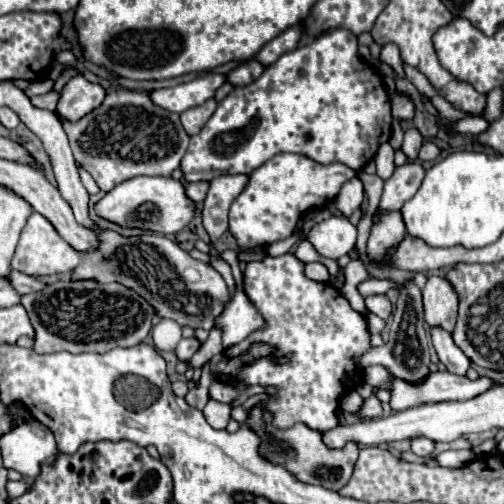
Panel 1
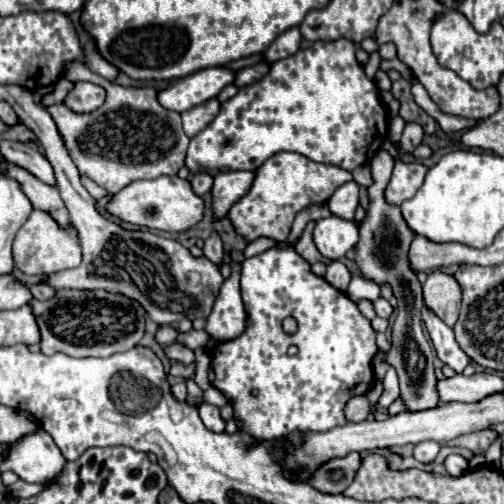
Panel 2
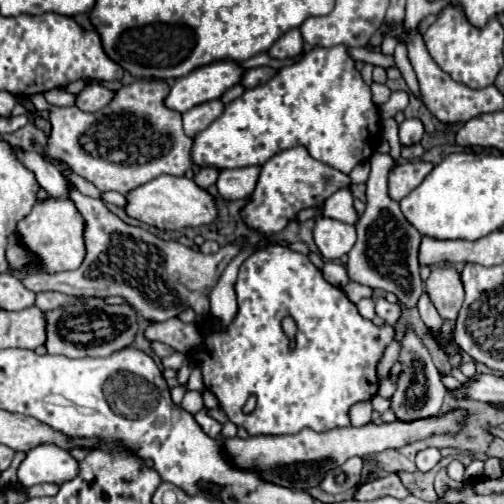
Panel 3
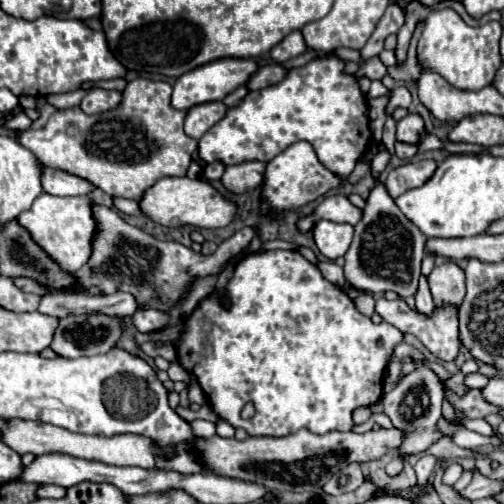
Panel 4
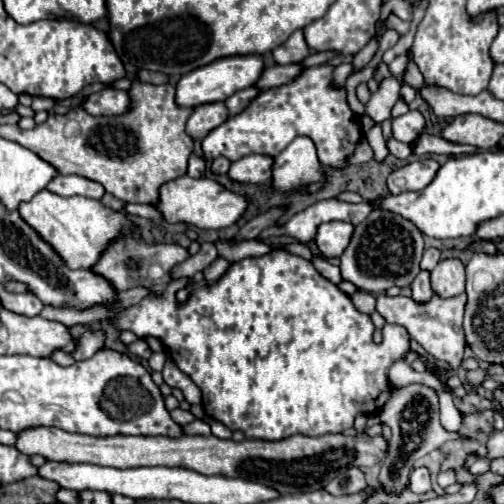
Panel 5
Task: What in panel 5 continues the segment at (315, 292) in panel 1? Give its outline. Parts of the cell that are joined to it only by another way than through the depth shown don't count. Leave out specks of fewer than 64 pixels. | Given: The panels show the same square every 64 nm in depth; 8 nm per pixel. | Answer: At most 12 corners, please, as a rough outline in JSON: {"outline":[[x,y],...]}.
{"outline":[[274,248],[178,306],[160,338],[206,414],[246,438],[378,414],[408,332],[372,340],[312,262]]}

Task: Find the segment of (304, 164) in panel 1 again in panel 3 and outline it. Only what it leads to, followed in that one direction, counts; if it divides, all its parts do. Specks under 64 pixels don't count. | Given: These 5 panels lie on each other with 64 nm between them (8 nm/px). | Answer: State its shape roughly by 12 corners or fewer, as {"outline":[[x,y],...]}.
{"outline":[[306,148],[274,154],[240,210],[260,234],[282,232],[350,176]]}

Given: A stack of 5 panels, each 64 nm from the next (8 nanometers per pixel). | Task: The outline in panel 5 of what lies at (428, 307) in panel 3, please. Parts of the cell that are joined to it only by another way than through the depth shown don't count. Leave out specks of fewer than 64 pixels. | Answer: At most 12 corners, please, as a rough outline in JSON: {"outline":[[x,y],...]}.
{"outline":[[420,272],[412,282],[412,298],[418,304],[430,302],[430,274]]}

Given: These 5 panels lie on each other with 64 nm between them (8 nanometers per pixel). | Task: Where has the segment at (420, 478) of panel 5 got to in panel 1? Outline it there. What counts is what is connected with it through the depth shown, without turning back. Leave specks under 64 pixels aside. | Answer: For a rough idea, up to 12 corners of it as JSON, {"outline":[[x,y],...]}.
{"outline":[[416,436],[412,452],[428,458],[434,452],[434,442]]}

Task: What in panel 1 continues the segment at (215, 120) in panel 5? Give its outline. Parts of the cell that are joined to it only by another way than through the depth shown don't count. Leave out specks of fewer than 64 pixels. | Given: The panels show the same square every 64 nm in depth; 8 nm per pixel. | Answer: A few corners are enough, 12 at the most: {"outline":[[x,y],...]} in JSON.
{"outline":[[214,98],[202,106],[182,112],[182,126],[188,136],[200,128],[214,114],[218,102]]}

